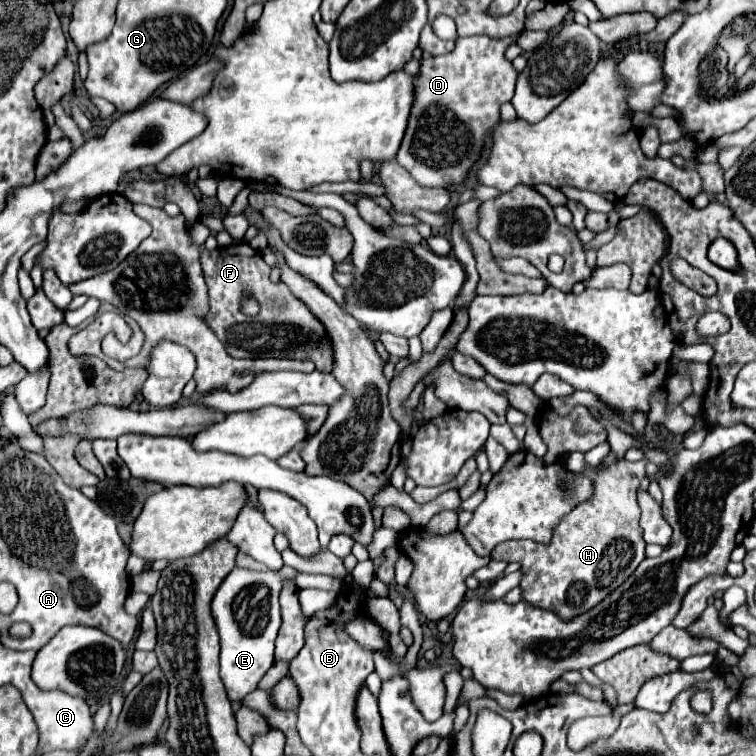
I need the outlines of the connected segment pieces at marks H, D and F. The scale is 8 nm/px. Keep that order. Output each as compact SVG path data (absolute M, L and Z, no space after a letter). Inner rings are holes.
M626 459L612 461L610 467L594 477L594 499L578 505L554 527L548 545L528 541L504 541L492 551L492 559L520 563L524 599L540 609L552 609L560 617L576 617L600 603L612 589L644 559L644 539L640 533L636 491L646 477L646 459L630 463Z
M462 37L456 41L456 49L448 55L420 59L420 69L414 77L414 103L408 119L408 127L396 155L402 165L422 187L448 187L464 181L470 167L478 161L484 137L492 125L500 119L500 105L510 101L518 73L512 63L506 61L504 51L516 37L502 41L490 41L490 37Z
M238 243L214 251L202 249L200 265L204 269L210 303L210 313L208 317L204 317L206 325L216 333L216 337L224 343L226 351L232 357L308 359L316 365L318 371L330 373L332 347L328 345L324 327L316 321L316 317L312 317L312 313L308 313L308 307L288 291L284 283L274 285L270 281L270 265L266 265L266 261L256 249L252 249L248 243ZM244 289L250 289L260 303L260 313L256 317L240 313L240 299ZM238 331L256 331L256 333L238 333Z

